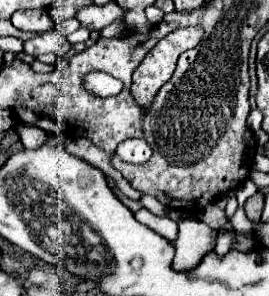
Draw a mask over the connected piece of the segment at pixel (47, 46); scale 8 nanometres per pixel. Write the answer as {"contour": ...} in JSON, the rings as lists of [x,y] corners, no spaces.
{"contour":[[[46,31],[40,33],[28,41],[24,41],[24,53],[28,55],[42,55],[42,53],[54,53],[58,57],[64,57],[70,49],[70,43],[66,37],[62,37],[56,31]]]}

